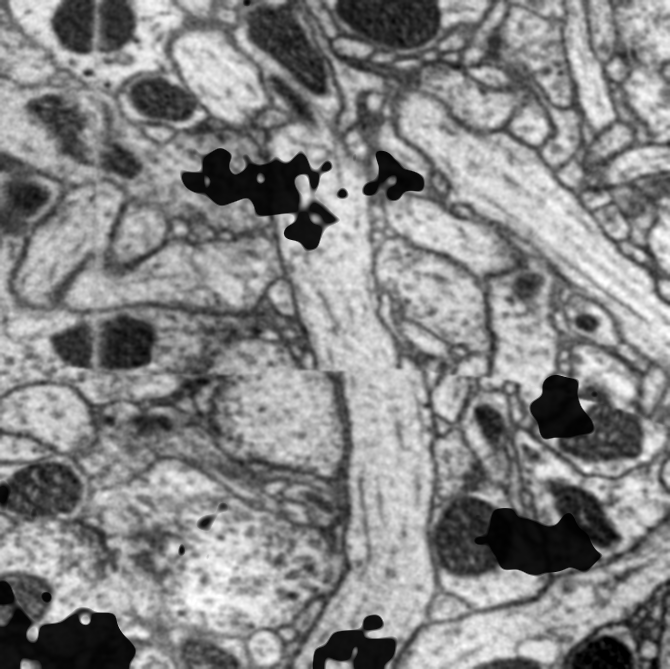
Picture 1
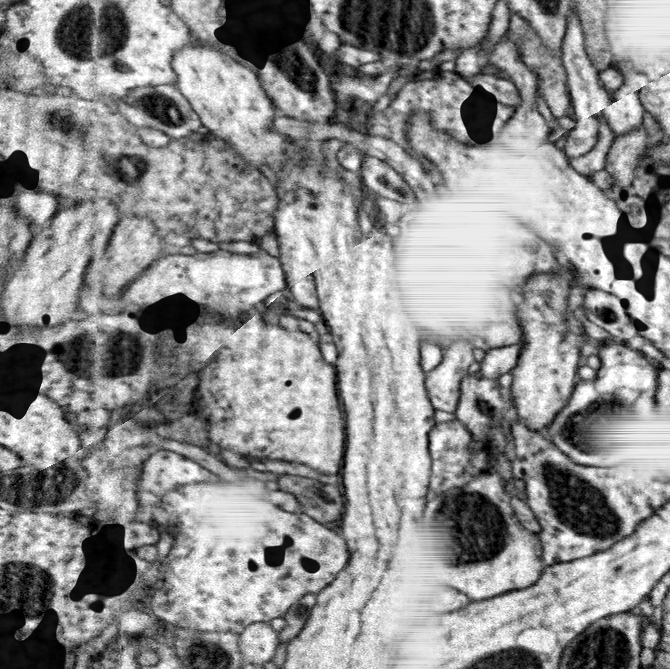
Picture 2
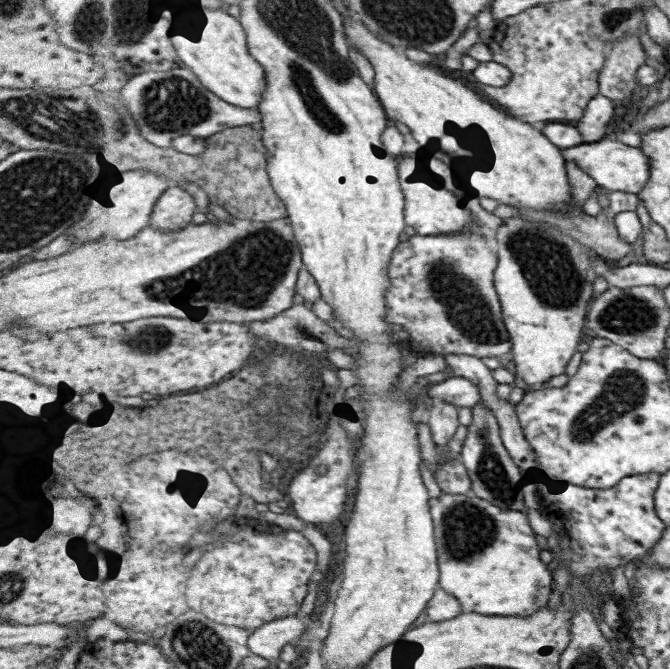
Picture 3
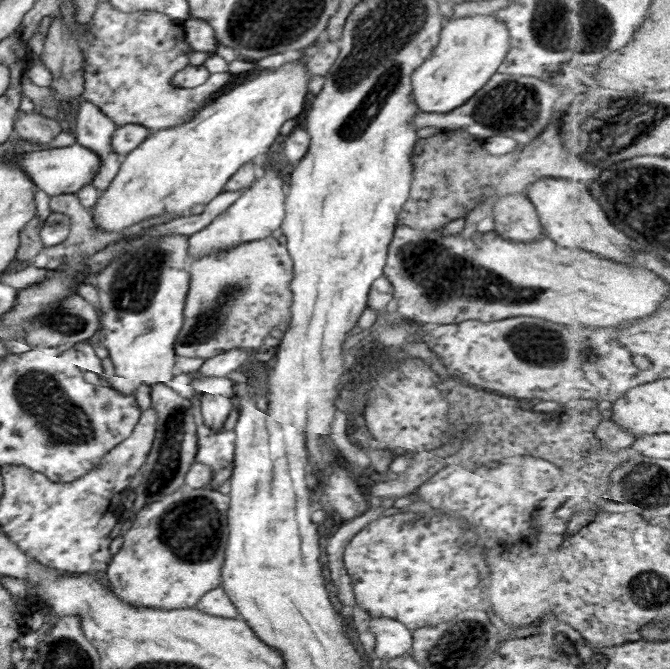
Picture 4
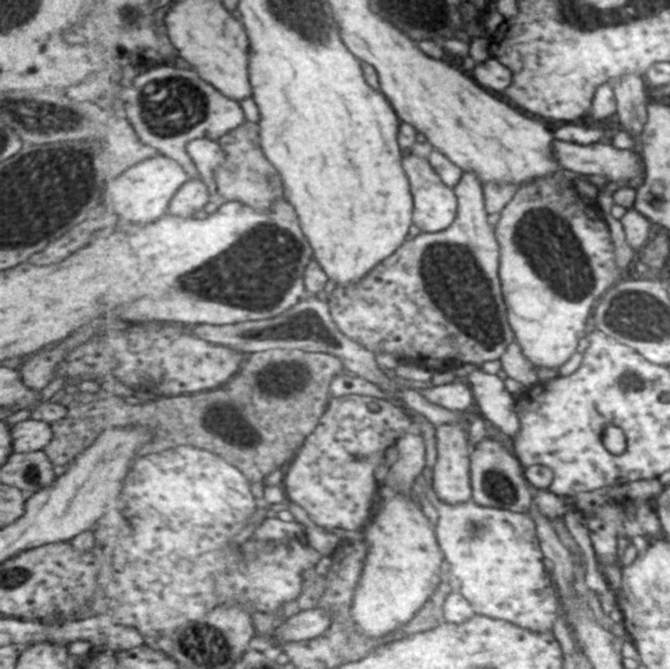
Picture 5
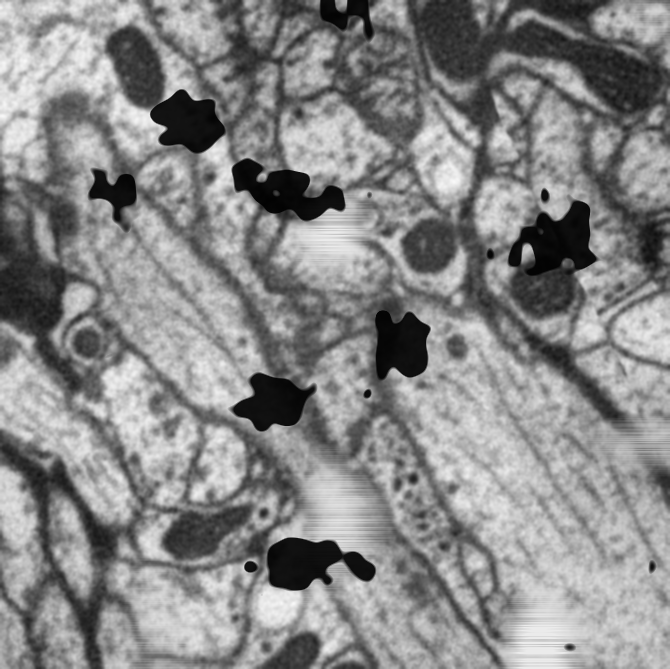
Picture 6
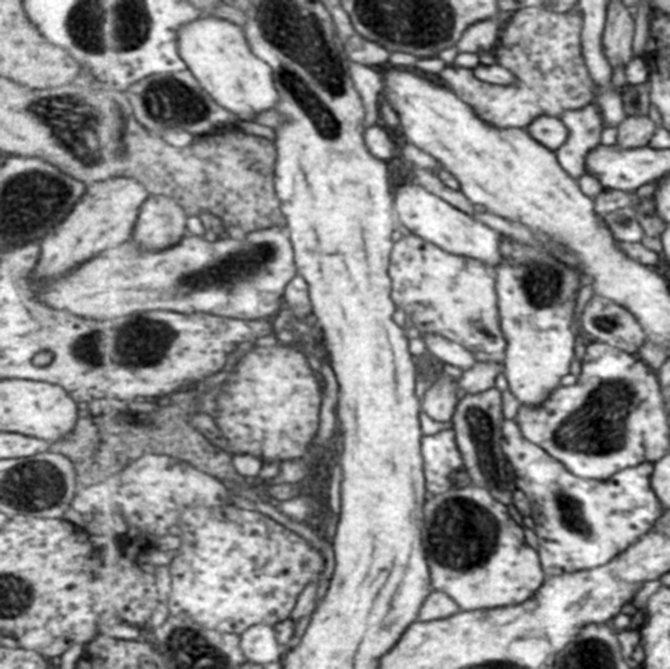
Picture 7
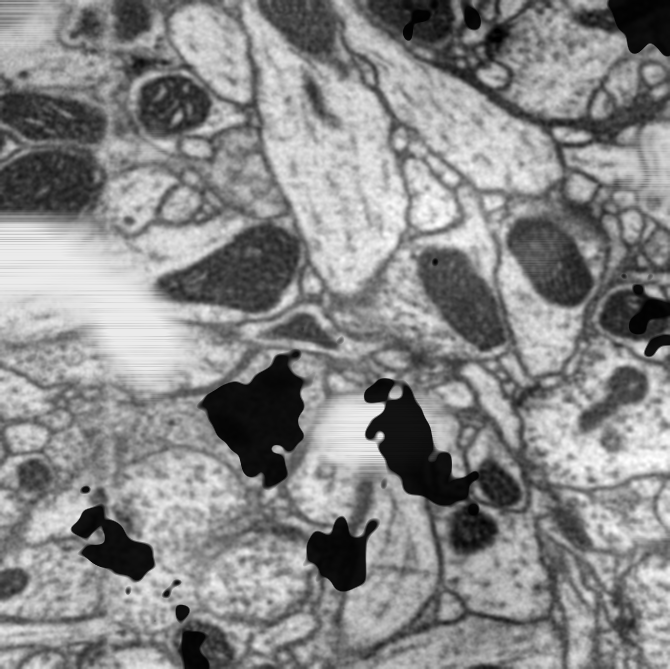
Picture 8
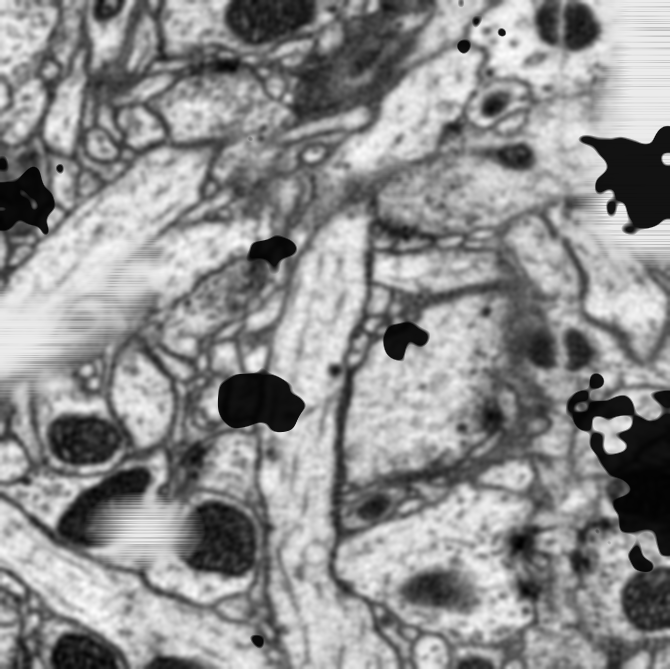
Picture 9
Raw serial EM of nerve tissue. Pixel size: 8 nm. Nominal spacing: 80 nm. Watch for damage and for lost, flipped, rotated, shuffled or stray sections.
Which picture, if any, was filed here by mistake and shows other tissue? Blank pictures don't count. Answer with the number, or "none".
6

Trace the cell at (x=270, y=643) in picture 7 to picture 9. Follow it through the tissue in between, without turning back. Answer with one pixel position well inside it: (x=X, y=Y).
(x=429, y=655)

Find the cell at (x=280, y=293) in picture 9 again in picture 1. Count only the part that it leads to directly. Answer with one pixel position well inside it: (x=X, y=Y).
(x=424, y=342)

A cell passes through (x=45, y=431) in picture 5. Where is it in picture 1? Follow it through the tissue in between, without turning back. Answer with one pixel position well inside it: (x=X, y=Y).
(x=7, y=448)

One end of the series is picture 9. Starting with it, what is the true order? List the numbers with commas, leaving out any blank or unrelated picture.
9, 2, 1, 7, 4, 3, 8, 5

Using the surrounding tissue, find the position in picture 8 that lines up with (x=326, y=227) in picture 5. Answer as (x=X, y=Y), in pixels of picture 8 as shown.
(x=326, y=227)

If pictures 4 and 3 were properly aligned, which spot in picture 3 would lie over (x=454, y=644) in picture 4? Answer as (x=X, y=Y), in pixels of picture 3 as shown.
(x=202, y=647)

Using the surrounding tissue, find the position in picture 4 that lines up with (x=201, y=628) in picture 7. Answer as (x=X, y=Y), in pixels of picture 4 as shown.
(x=455, y=625)

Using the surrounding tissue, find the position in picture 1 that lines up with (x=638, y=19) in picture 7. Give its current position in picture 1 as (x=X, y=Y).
(x=625, y=18)

